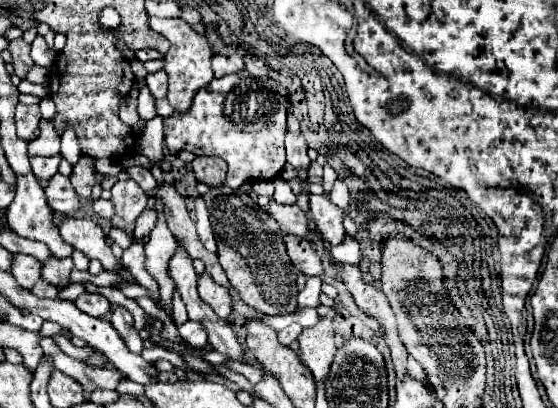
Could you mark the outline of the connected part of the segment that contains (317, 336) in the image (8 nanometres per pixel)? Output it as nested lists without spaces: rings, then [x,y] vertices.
[[[318,307],[320,321],[304,329],[302,335],[298,337],[300,349],[298,355],[302,357],[302,363],[312,371],[316,381],[326,381],[334,353],[336,353],[336,343],[334,343],[334,331],[332,331],[332,309],[326,313],[326,309]]]

